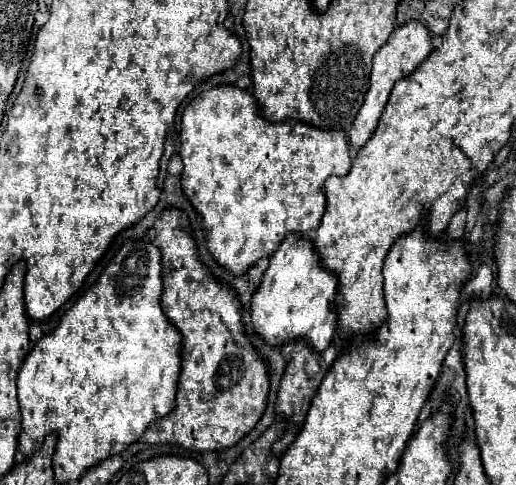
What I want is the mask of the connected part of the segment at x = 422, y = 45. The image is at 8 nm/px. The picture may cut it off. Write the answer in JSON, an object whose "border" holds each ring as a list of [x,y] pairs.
{"border":[[[408,21],[406,25],[394,29],[394,33],[386,41],[386,45],[382,45],[382,49],[374,55],[372,73],[370,73],[370,87],[368,87],[366,99],[364,99],[362,109],[358,111],[352,127],[346,131],[348,143],[350,143],[352,149],[360,149],[360,147],[366,145],[366,141],[372,137],[372,133],[378,125],[378,119],[380,119],[380,115],[382,115],[382,111],[388,103],[388,95],[390,95],[394,83],[408,77],[430,55],[430,51],[432,51],[432,37],[422,23]]]}

